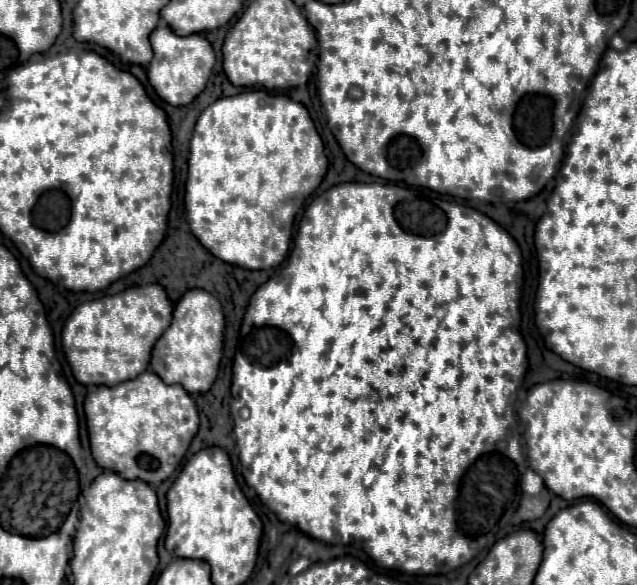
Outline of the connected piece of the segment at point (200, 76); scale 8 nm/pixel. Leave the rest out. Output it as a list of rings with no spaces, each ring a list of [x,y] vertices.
[[[161,24],[151,34],[151,46],[155,56],[149,64],[147,76],[159,98],[171,106],[185,106],[193,102],[207,86],[207,80],[215,66],[215,52],[211,42],[203,34],[179,36],[167,24]]]

